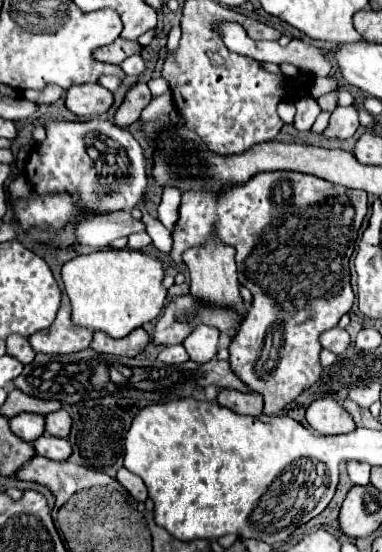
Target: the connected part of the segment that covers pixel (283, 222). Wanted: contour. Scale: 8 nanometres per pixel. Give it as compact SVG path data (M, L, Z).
M258 173L254 175L246 185L240 185L240 187L234 187L234 189L228 189L228 191L222 191L218 195L214 193L206 193L206 191L186 191L182 193L182 203L180 203L180 209L178 209L178 223L174 227L174 245L172 245L172 251L170 251L170 257L176 261L176 263L182 263L182 251L188 247L194 247L194 245L202 245L206 239L210 239L214 235L214 229L218 233L218 237L232 245L236 251L238 251L238 281L252 291L254 295L254 301L252 301L252 307L246 315L246 319L242 321L240 325L240 331L238 331L238 337L234 337L234 341L230 343L230 369L234 371L234 375L238 379L242 379L242 383L264 397L264 409L262 409L262 415L274 415L278 413L284 405L288 405L294 397L298 397L304 389L312 387L318 377L322 375L322 365L318 361L318 355L322 351L322 347L318 345L318 337L320 333L324 333L324 329L332 329L334 325L338 325L340 317L344 313L348 313L352 309L352 303L354 303L354 291L352 291L352 285L350 285L350 267L348 267L348 261L352 257L352 251L354 251L354 243L358 239L358 231L360 231L360 225L362 225L362 219L366 217L366 193L364 191L354 191L354 189L346 189L346 187L336 187L332 183L326 183L324 179L318 179L318 177L310 177L310 175L304 175L304 173Z

